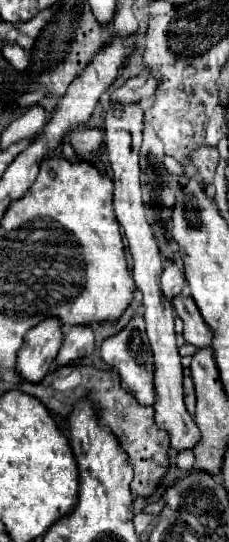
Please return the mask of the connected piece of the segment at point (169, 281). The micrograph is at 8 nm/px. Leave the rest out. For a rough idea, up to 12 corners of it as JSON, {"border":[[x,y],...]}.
{"border":[[166,264],[162,290],[168,300],[178,294],[186,278],[180,264]]}

